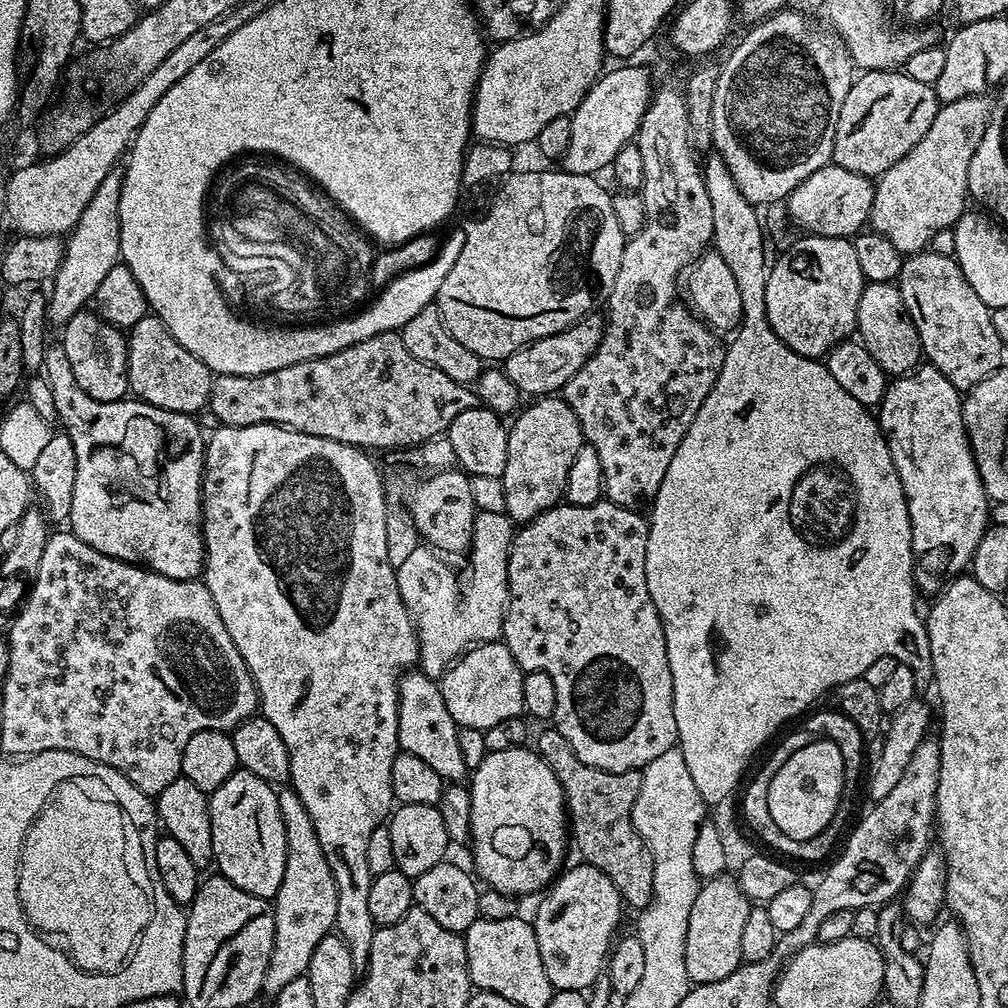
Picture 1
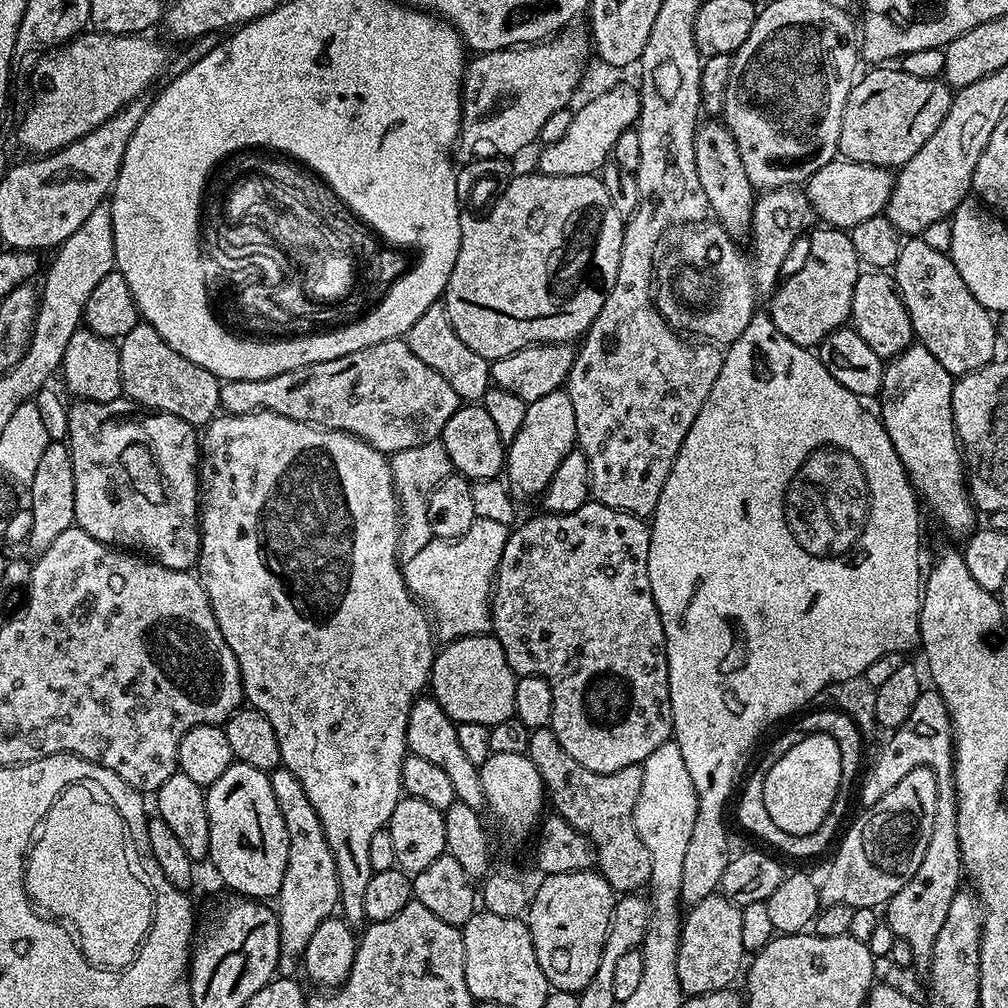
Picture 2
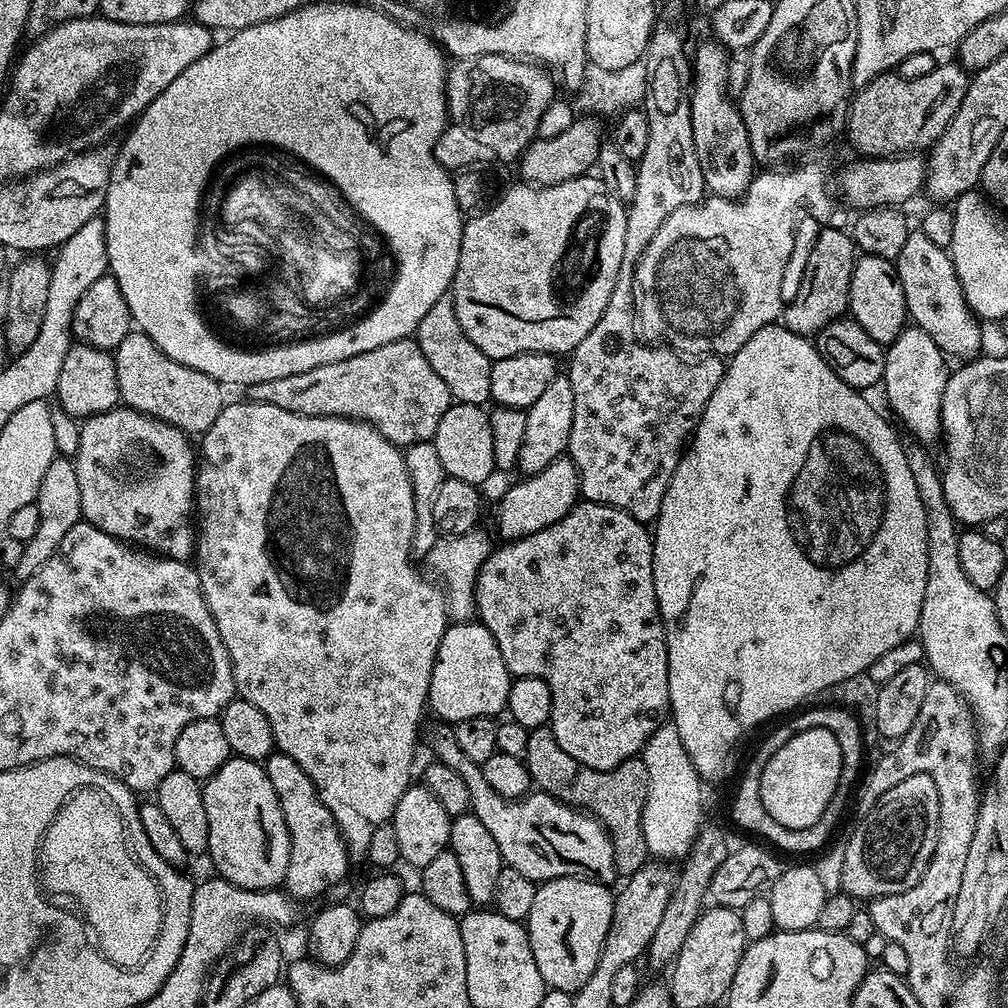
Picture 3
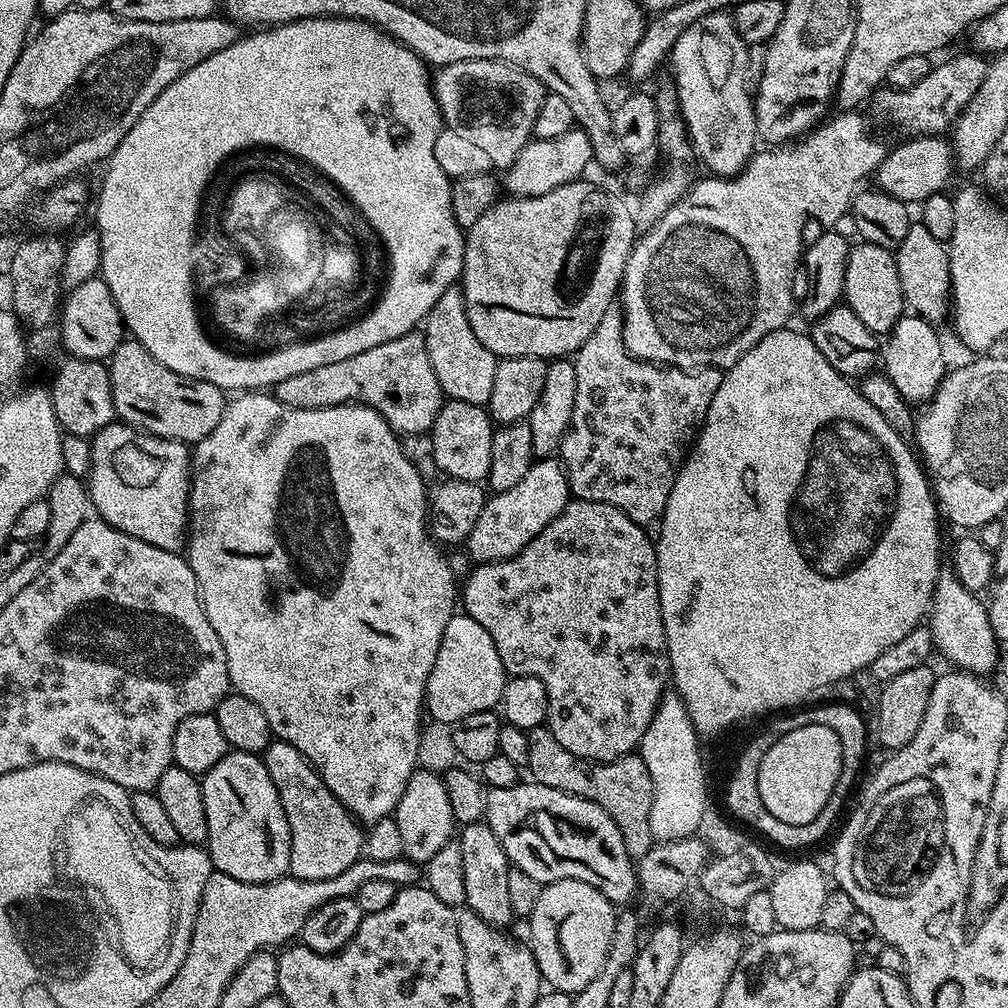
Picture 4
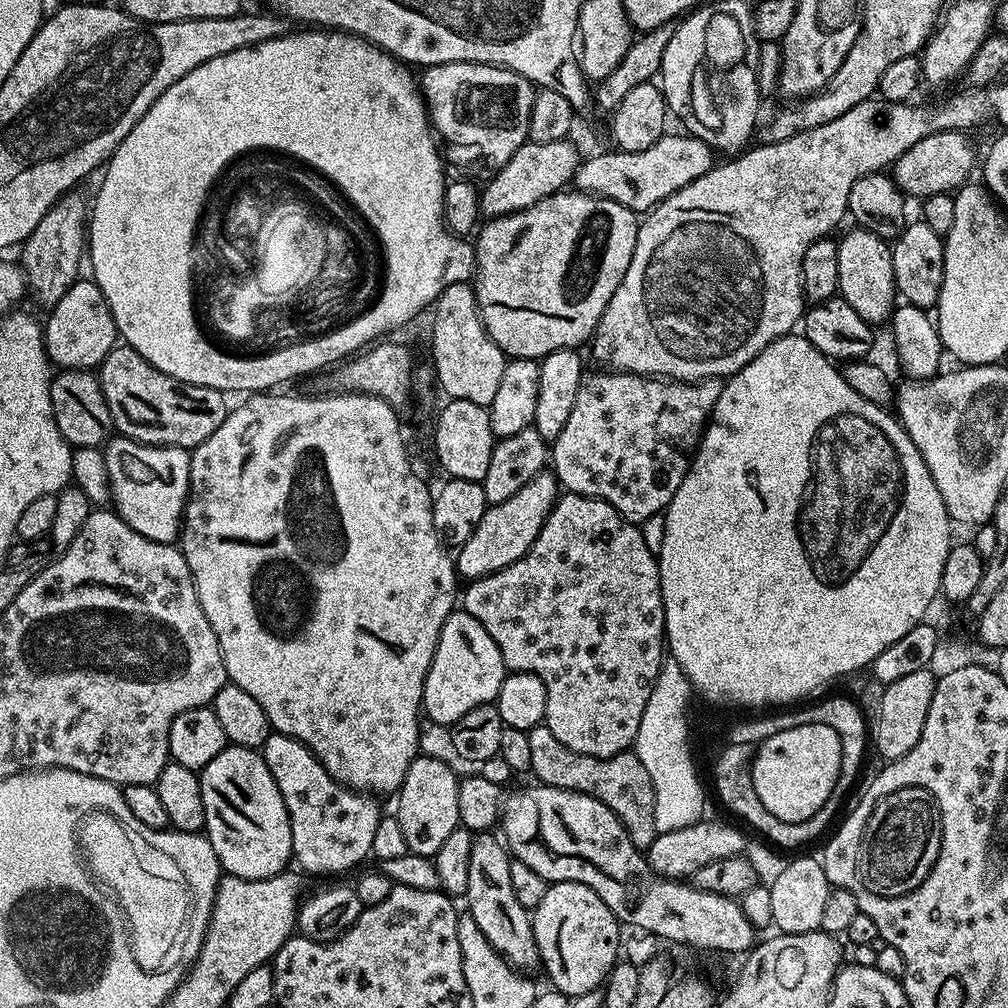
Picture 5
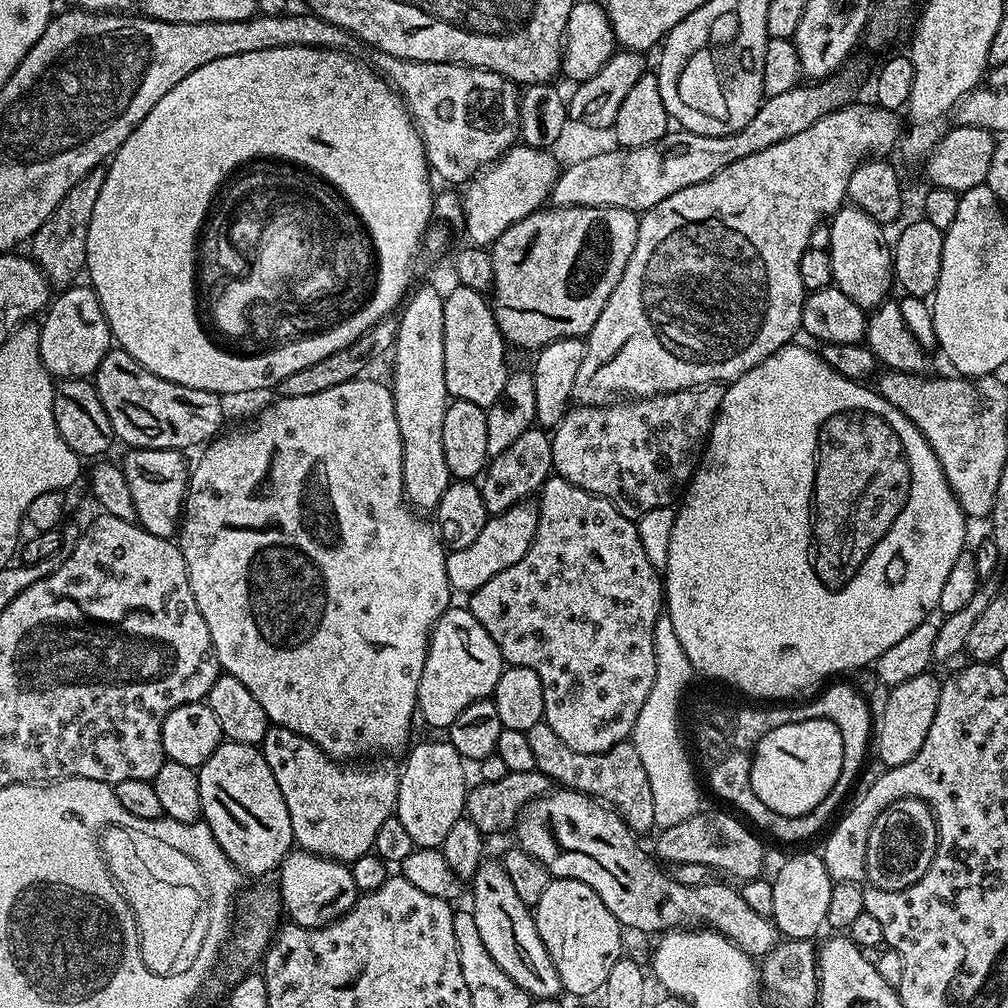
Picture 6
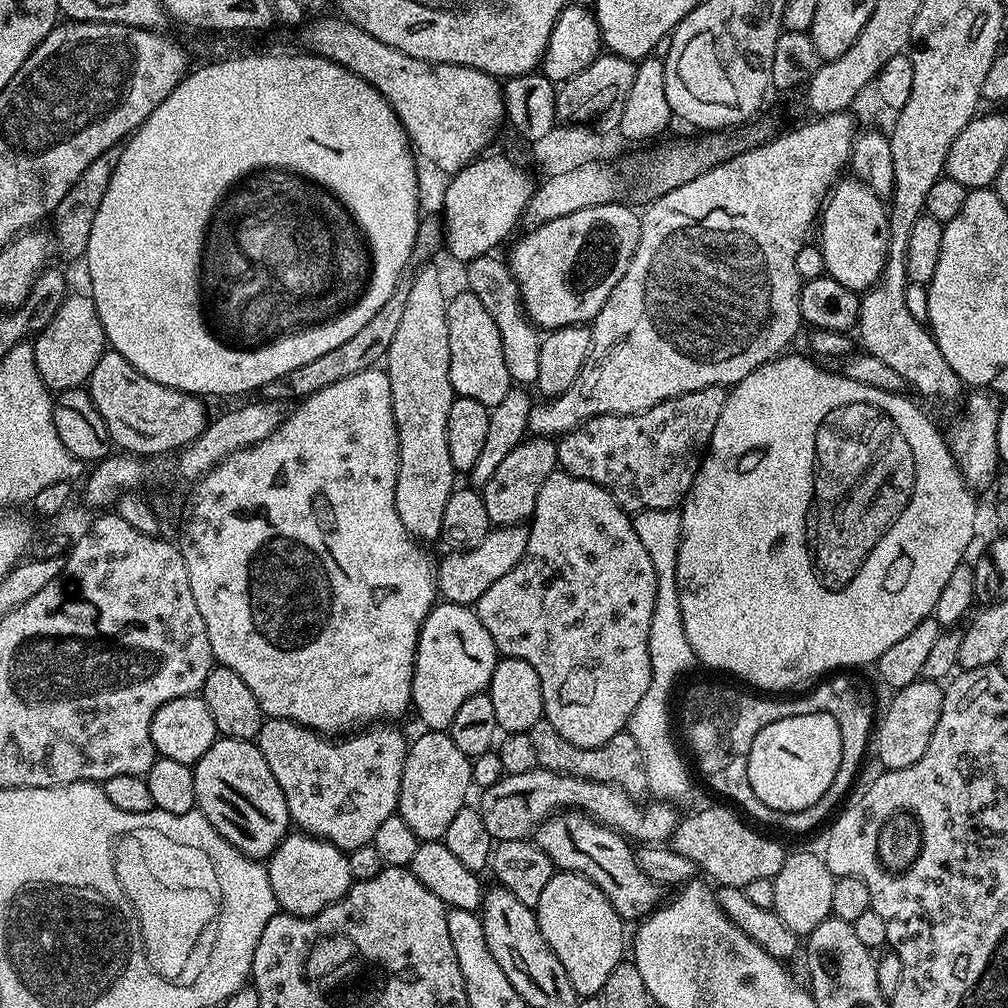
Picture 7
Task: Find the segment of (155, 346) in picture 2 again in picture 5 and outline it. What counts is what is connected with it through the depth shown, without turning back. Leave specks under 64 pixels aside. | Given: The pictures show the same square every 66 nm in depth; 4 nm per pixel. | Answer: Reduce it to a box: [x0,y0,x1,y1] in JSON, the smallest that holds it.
[98,346,230,448]

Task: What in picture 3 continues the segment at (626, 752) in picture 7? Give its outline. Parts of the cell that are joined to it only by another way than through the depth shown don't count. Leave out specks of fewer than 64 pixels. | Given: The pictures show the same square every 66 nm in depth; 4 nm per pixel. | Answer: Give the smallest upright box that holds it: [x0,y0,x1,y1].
[523,727,650,877]

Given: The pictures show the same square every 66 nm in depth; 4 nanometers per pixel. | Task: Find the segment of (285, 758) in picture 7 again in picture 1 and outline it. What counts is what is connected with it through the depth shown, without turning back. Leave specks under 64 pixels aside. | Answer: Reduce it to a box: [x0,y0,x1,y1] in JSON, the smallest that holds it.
[264,786,338,998]

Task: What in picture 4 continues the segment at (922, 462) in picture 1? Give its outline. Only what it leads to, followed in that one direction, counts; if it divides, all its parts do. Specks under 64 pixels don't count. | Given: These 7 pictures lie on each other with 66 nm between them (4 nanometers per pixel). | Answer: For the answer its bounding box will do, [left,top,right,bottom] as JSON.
[882,314,946,402]

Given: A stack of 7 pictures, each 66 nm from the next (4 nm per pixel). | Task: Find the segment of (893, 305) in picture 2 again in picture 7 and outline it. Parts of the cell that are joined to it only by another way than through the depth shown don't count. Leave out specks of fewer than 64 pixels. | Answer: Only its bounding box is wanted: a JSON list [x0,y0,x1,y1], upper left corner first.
[818,179,888,294]

